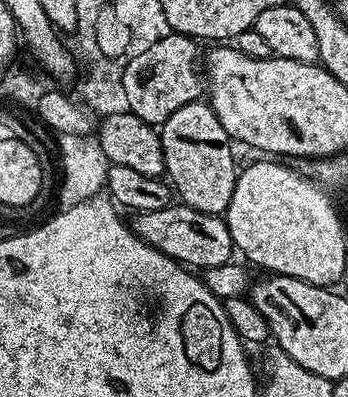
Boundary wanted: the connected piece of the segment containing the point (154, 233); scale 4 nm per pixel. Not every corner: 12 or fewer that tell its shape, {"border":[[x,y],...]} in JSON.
{"border":[[170,203],[138,213],[139,239],[190,270],[228,265],[224,216]]}

